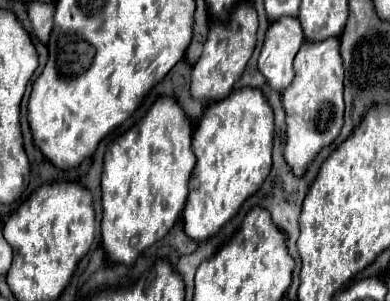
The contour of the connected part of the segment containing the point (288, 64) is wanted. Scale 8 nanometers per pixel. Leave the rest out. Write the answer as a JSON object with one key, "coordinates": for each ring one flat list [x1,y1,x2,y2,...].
{"coordinates":[[280,18,270,24,258,58,258,70,270,88,282,92,294,80,294,56,304,42,304,32,296,18]]}

